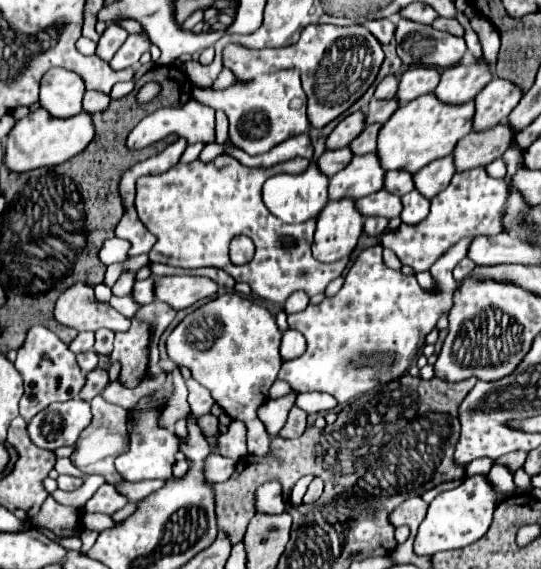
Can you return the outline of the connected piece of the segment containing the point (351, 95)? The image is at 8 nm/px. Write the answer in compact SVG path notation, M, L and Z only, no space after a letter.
M310 24L301 32L297 44L283 48L249 50L243 46L227 46L223 52L223 64L233 70L237 80L251 80L259 74L277 72L283 68L299 68L303 90L309 98L307 116L311 126L323 128L345 112L375 80L383 62L381 44L363 26L333 26Z

